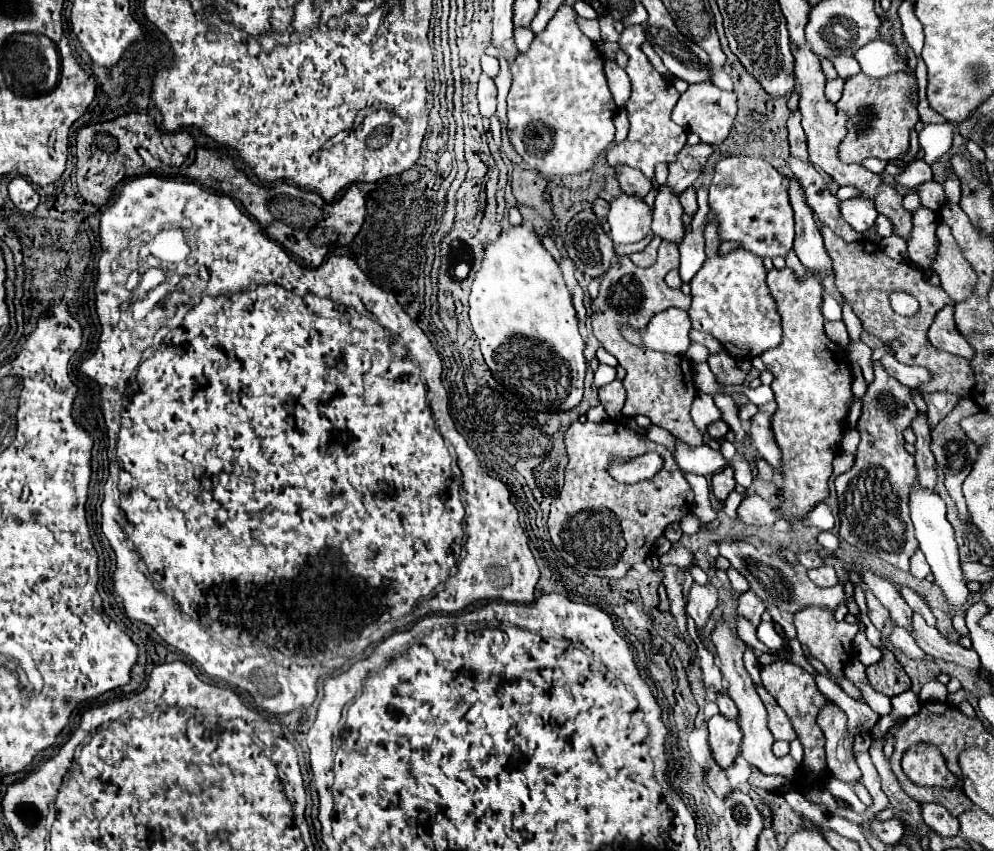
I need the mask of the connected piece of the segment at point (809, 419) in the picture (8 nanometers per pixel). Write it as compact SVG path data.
M785 267L785 269L771 269L767 273L767 285L769 291L777 303L777 311L781 315L781 325L783 325L783 341L775 347L769 349L761 355L765 367L769 373L773 373L773 383L771 389L775 393L777 401L777 411L771 417L771 431L775 437L775 443L781 449L781 487L779 487L779 511L789 523L799 523L805 519L821 501L829 497L829 477L833 475L831 463L833 459L841 453L841 439L845 435L845 421L847 421L847 411L853 401L851 393L851 369L845 367L845 357L841 355L841 349L825 335L825 317L821 313L823 305L823 285L821 279L813 273L807 273L803 281L795 277L795 273Z

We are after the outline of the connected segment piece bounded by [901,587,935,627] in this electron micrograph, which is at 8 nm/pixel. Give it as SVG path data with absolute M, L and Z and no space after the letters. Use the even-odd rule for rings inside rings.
M901 587L901 595L903 595L903 599L907 601L907 605L915 611L915 613L921 613L923 615L923 619L925 619L925 623L927 625L935 625L935 617L933 617L933 613L931 613L931 609L927 607L927 603L915 593L915 591L911 591L911 589L907 589L907 587Z

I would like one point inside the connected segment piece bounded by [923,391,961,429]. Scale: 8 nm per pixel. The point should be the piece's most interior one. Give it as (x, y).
(939, 405)

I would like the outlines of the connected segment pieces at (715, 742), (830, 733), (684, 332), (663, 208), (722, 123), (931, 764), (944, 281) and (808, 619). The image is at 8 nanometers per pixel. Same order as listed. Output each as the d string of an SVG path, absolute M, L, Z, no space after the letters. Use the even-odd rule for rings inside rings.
M723 715L711 717L707 729L709 729L709 745L713 759L721 769L727 769L739 755L739 743L743 737L741 729L735 721L725 719Z
M827 703L827 707L823 707L817 717L817 725L827 739L825 755L831 775L839 781L855 785L861 775L853 759L855 737L847 729L847 715L835 703Z
M665 309L661 313L655 313L645 329L621 325L621 335L629 343L673 355L685 355L691 343L689 331L691 331L689 315L683 309Z
M661 187L655 199L655 219L651 223L651 229L663 241L675 245L681 245L683 241L683 207L679 205L677 197L671 195L671 191L665 187Z
M705 81L705 83L689 85L689 89L679 97L679 101L677 101L677 105L675 105L673 113L671 113L671 119L679 127L683 127L685 131L697 133L703 143L717 147L727 139L735 113L737 113L737 97L735 97L735 93L723 91L723 89L715 87L711 81Z
M917 743L903 753L901 761L903 773L909 781L921 787L941 787L953 789L959 785L959 779L945 767L945 759L935 745Z
M939 223L937 227L937 253L931 263L931 271L935 271L941 277L941 287L955 303L967 299L973 291L973 285L977 283L975 271L963 259L945 223Z
M807 607L807 611L795 613L795 627L797 627L797 639L801 645L809 649L809 653L819 659L833 677L843 679L843 667L853 655L853 637L857 635L859 627L849 623L837 623L835 617L829 611L823 611L819 607Z

